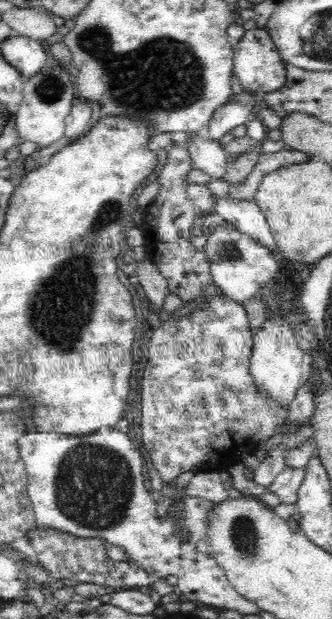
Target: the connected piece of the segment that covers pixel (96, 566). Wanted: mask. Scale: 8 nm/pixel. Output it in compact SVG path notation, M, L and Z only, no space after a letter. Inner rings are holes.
M38 524L27 532L27 538L36 552L39 564L46 569L50 579L58 584L59 579L70 579L102 587L142 590L144 587L152 588L157 580L146 570L140 569L134 561L110 559L106 555L106 542L97 538L74 537L60 530L40 528Z

